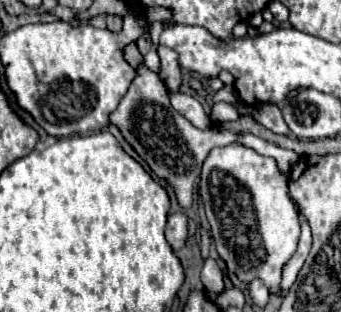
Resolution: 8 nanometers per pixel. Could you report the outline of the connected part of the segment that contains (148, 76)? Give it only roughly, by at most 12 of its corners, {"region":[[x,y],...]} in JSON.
{"region":[[146,64],[110,122],[182,208],[214,146],[242,142],[280,170],[300,160],[252,134],[200,130]]}

